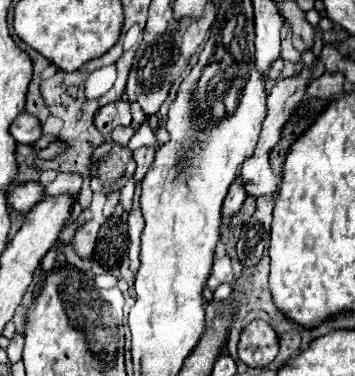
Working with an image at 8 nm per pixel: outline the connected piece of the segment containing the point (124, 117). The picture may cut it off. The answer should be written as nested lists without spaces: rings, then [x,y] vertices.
[[[112,101],[108,105],[104,105],[100,109],[100,113],[96,113],[96,125],[102,133],[112,133],[116,127],[124,125],[140,125],[146,119],[144,111],[140,109],[140,105],[130,103],[130,101]]]

